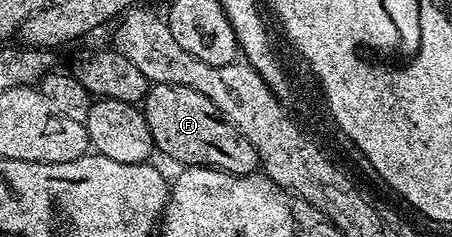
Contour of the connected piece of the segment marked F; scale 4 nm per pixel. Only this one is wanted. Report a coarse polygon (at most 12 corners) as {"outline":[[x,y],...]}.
{"outline":[[151,84],[151,142],[179,166],[260,167],[205,94]]}

